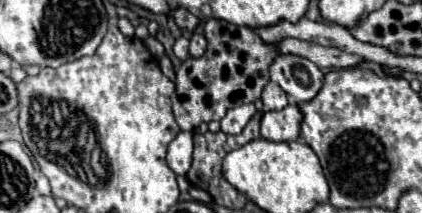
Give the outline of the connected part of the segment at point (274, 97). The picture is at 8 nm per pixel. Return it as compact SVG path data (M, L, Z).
M273 81L267 83L267 87L263 89L263 111L279 111L283 107L289 105L287 93Z

